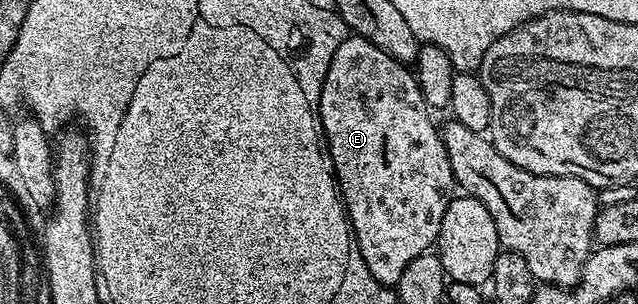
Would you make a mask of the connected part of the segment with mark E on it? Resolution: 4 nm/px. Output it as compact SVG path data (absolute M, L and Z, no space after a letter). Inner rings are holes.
M350 35L335 51L319 90L319 129L327 146L328 164L339 186L339 196L351 222L355 248L373 278L390 287L396 286L411 259L430 252L439 235L441 217L451 200L449 188L455 185L438 126L433 126L432 119L419 104L421 87L416 76L405 69L408 68L402 62L375 47L366 37Z

